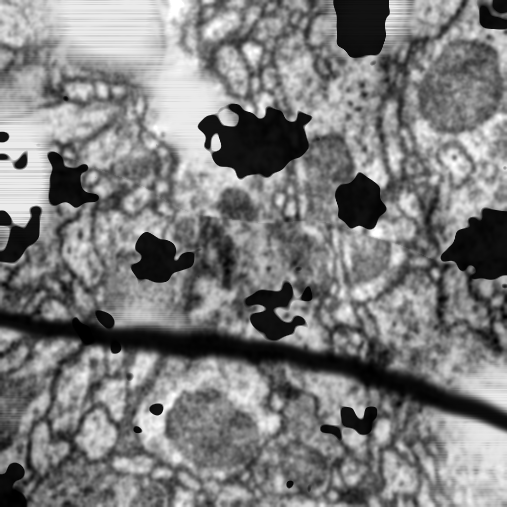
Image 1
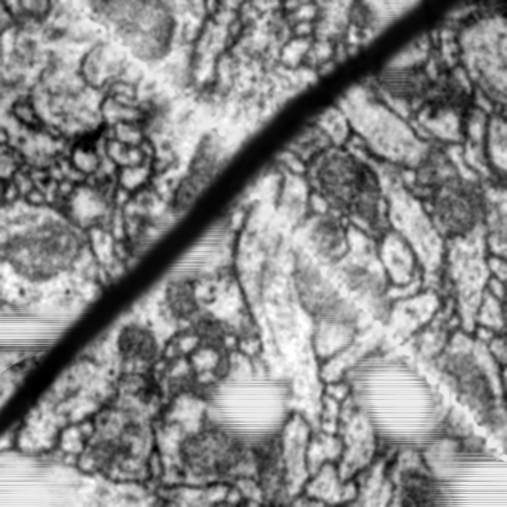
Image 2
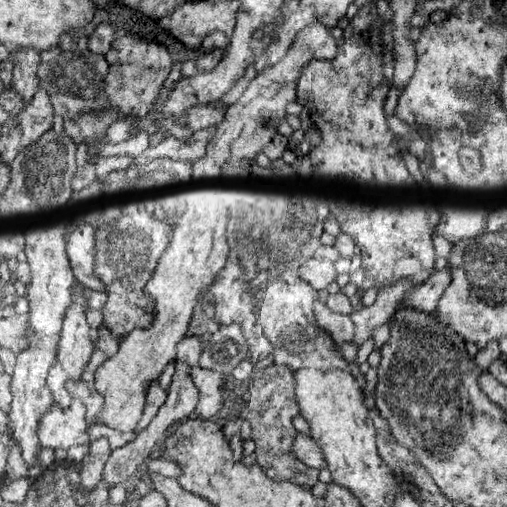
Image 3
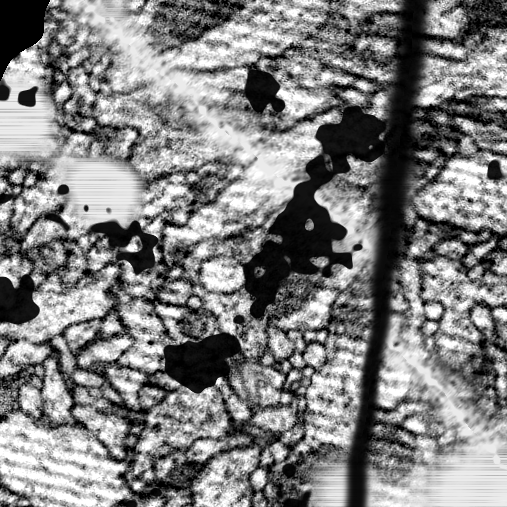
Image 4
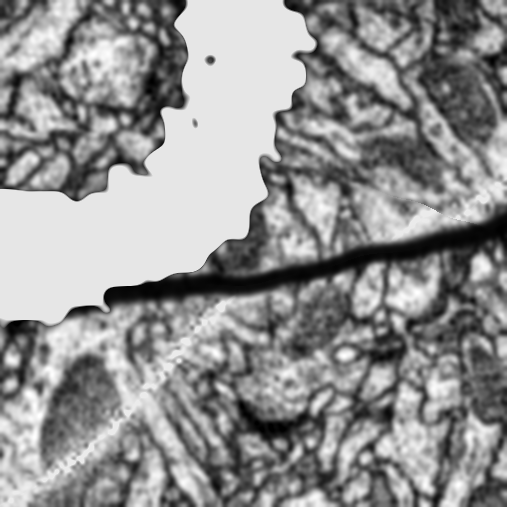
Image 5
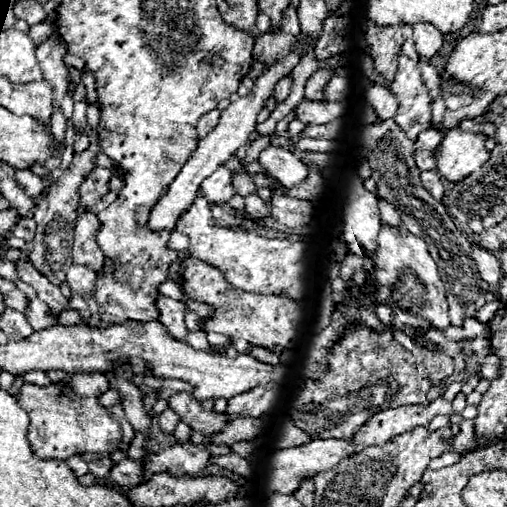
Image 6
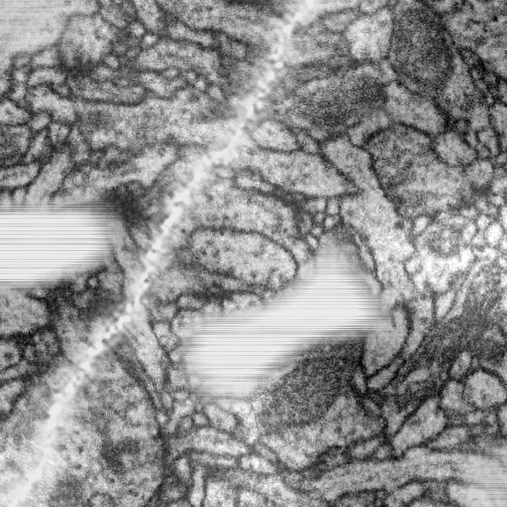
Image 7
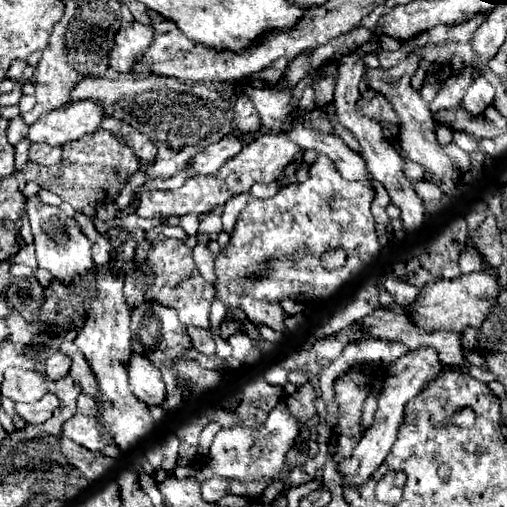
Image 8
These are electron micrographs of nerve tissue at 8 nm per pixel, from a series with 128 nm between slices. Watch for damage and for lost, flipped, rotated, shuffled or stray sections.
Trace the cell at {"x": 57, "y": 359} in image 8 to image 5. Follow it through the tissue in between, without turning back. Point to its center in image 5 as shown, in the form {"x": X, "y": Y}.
{"x": 431, "y": 347}

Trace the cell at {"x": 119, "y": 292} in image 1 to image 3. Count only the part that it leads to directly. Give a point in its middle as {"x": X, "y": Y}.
{"x": 124, "y": 257}

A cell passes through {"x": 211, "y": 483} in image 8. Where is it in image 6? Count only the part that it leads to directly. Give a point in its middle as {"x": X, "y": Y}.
{"x": 339, "y": 33}

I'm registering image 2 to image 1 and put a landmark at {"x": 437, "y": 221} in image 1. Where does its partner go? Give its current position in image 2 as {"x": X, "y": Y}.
{"x": 97, "y": 130}

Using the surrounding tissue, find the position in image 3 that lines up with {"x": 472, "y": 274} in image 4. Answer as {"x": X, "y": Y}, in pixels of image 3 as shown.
{"x": 469, "y": 147}

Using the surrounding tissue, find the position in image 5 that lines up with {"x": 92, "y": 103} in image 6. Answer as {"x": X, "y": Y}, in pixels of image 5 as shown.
{"x": 24, "y": 331}

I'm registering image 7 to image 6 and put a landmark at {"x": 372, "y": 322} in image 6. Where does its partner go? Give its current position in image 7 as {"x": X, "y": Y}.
{"x": 398, "y": 239}

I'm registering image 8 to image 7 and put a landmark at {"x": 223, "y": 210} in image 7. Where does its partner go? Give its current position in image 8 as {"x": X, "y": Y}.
{"x": 292, "y": 220}

